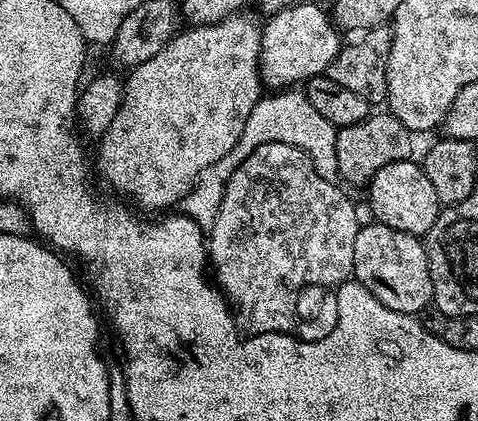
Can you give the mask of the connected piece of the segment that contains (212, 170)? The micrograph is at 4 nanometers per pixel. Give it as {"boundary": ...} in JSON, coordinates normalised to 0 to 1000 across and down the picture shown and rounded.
{"boundary":[[[575,214],[565,223],[544,226],[538,252],[529,252],[521,280],[513,290],[513,309],[504,309],[504,328],[496,328],[496,347],[471,366],[446,394],[421,404],[421,423],[387,461],[379,477],[379,504],[385,513],[400,513],[427,546],[439,546],[446,527],[454,527],[454,499],[462,499],[462,470],[471,470],[471,442],[475,425],[487,413],[487,404],[538,347],[554,347],[563,337],[596,337],[628,352],[663,394],[663,413],[672,423],[701,432],[709,428],[709,406],[705,404],[705,328],[703,306],[684,283],[674,276],[663,259],[653,252],[634,214]]]}

